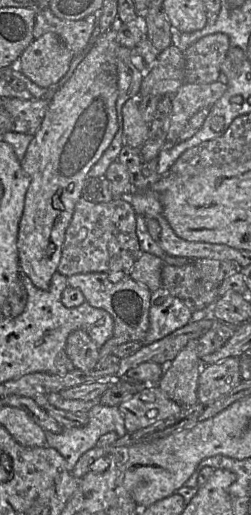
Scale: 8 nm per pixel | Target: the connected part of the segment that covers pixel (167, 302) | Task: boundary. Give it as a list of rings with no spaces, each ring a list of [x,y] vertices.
[[[160,287],[151,293],[149,309],[149,329],[143,344],[150,344],[161,340],[170,333],[187,325],[192,320],[193,309],[179,298],[172,296],[167,289]]]

